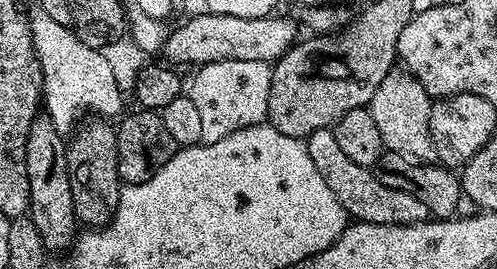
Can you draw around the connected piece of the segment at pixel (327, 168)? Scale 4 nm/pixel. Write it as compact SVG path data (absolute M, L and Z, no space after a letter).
M332 129L314 131L306 138L306 144L310 159L314 159L314 167L318 167L322 179L326 179L330 191L334 191L349 218L379 225L413 225L429 216L426 203L422 203L422 199L410 195L410 191L391 189L369 166L351 161L342 152L342 147L338 147L338 139Z

